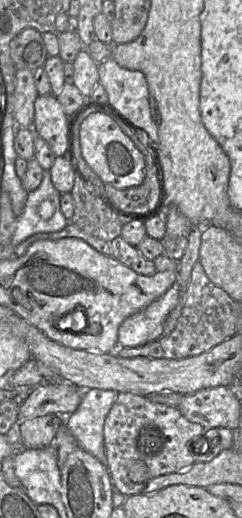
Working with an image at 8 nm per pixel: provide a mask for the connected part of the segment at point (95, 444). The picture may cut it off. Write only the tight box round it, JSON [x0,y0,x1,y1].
[64,390,117,466]

